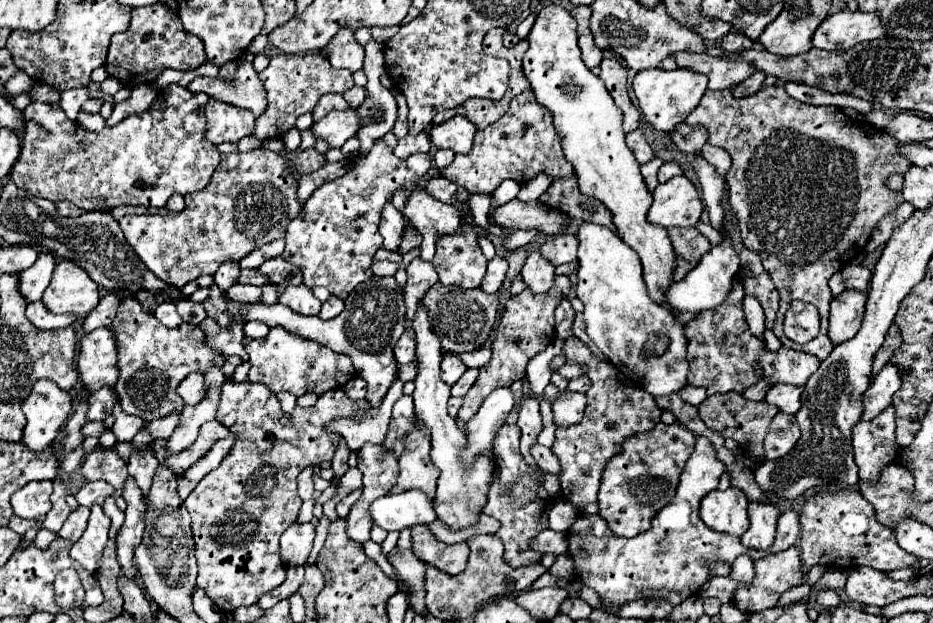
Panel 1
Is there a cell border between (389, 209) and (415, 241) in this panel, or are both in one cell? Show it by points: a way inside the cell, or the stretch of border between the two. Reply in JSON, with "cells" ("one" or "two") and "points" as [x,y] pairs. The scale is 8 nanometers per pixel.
{"cells":"two","points":[[397,251],[404,234],[406,219]]}

